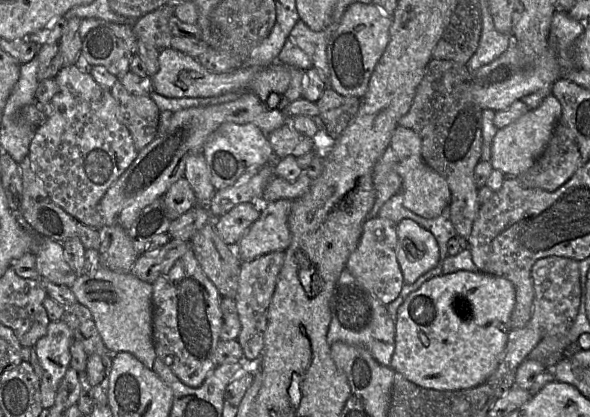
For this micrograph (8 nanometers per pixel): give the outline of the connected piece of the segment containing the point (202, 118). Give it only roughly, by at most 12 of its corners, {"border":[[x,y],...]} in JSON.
{"border":[[254,92],[176,111],[98,204],[129,229],[226,123],[288,122]]}

